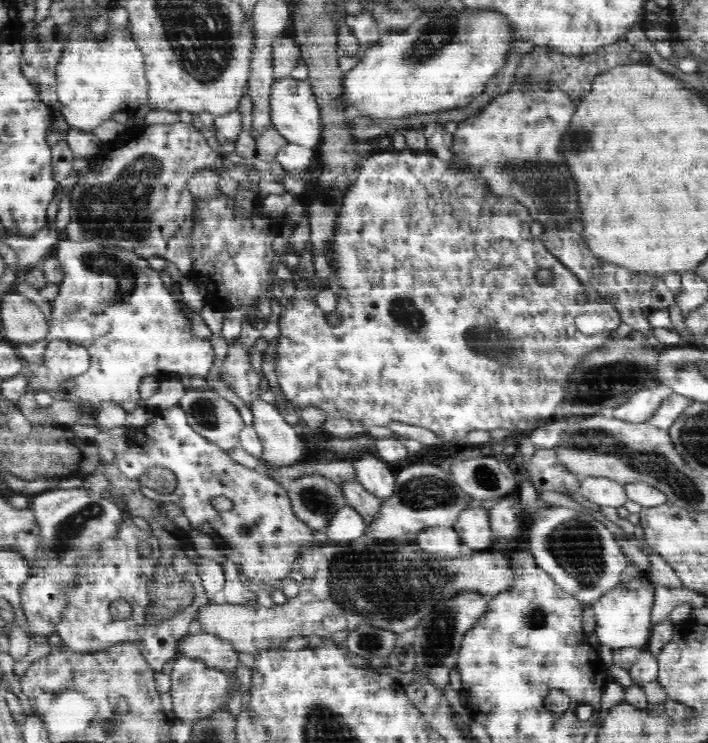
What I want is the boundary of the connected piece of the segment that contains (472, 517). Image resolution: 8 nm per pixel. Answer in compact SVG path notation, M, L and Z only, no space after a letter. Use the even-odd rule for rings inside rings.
M469 507L459 514L453 529L458 533L465 549L474 552L491 549L493 534L490 526L488 510Z

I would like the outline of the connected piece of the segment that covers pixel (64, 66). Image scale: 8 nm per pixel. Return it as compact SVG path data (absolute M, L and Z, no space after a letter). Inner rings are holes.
M74 26L56 66L60 111L72 129L91 132L111 122L114 112L134 113L149 99L142 51L122 30L109 30L100 41L90 28Z

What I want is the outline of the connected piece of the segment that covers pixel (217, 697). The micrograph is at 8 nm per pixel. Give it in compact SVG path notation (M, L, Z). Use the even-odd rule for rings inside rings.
M176 657L170 678L171 689L169 692L173 700L174 718L189 720L194 725L198 720L210 718L214 712L227 706L230 675L226 675L220 669L210 668L209 665L193 657Z

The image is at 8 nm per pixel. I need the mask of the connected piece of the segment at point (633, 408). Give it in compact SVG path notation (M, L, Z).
M646 388L630 396L626 404L620 404L614 408L614 418L628 420L628 422L646 422L654 416L654 412L660 408L660 404L670 396L670 390L666 388Z

